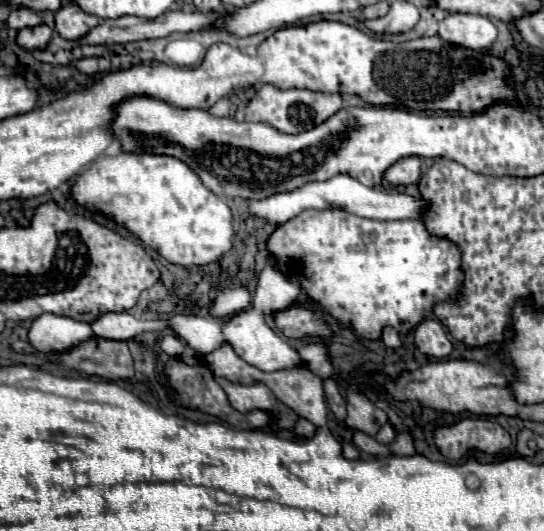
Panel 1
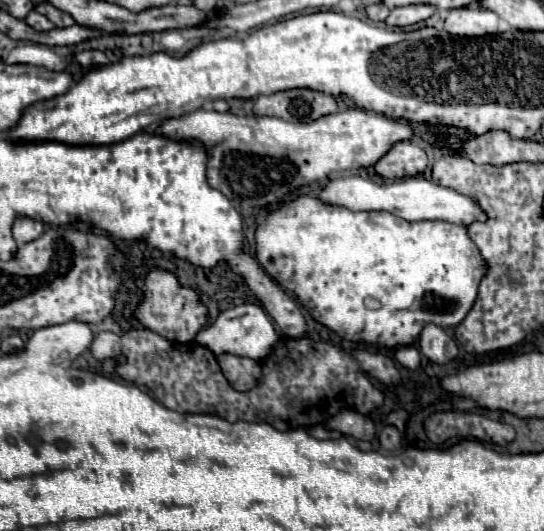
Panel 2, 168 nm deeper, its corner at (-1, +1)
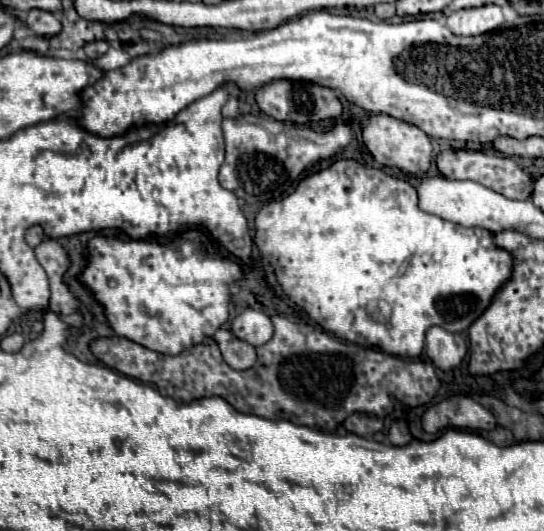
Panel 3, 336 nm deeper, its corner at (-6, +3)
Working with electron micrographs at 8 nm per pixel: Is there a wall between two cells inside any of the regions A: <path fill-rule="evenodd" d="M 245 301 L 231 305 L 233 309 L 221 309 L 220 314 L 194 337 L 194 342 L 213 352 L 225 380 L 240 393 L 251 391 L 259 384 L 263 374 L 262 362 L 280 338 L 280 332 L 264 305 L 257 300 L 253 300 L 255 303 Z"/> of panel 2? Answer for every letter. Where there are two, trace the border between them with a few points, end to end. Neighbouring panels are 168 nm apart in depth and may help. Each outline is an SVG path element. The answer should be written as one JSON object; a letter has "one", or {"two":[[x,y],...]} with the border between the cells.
{"A":{"two":[[216,356],[228,352],[238,356],[253,358],[261,362]]}}

